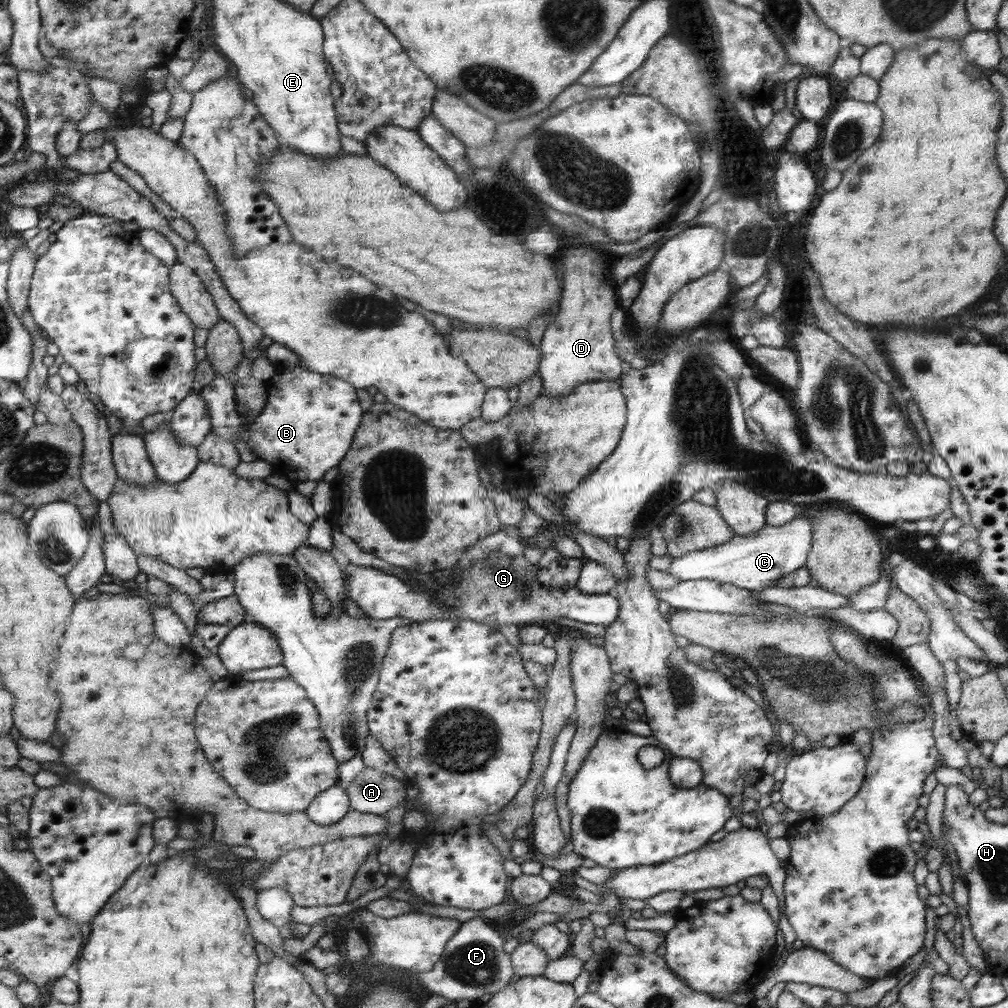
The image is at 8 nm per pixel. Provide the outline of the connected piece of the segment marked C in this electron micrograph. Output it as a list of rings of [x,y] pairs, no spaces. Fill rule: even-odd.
[[[804,514],[796,521],[782,526],[762,527],[760,531],[746,536],[734,535],[732,540],[696,552],[689,552],[680,558],[671,559],[669,572],[682,581],[715,580],[722,584],[733,584],[738,588],[762,590],[776,587],[783,576],[793,574],[802,568],[812,548],[813,528]]]

